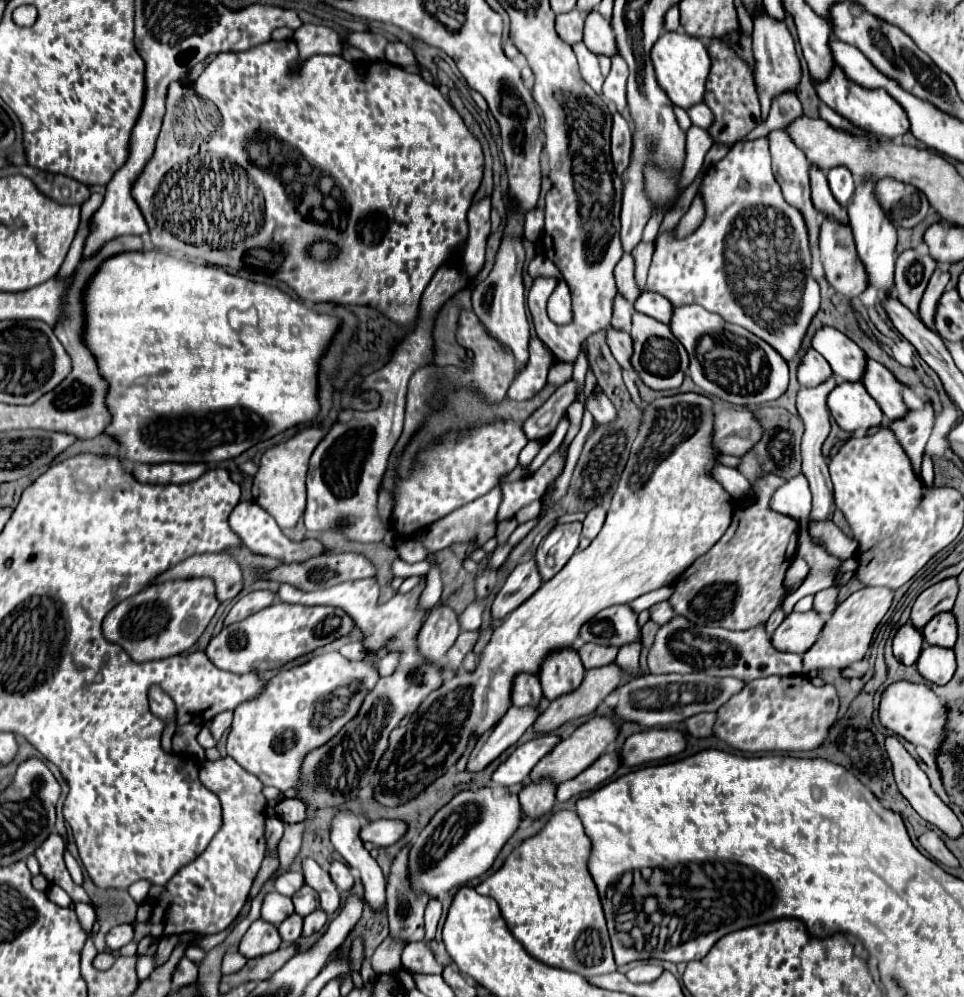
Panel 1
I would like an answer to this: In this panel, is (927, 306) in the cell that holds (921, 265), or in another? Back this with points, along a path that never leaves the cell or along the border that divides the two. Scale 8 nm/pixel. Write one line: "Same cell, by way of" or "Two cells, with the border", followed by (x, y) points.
Two cells, with the border (918, 314), (919, 303), (923, 298), (925, 289), (936, 268), (940, 267)

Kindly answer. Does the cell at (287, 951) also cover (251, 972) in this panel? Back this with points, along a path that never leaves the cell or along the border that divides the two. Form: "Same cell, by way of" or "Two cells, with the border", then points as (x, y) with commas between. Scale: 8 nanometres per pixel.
Same cell, by way of (269, 959)

